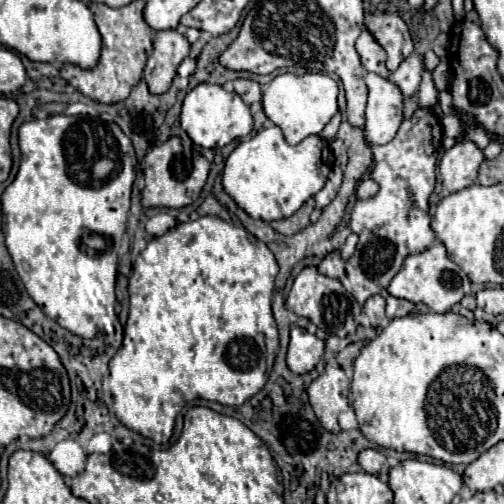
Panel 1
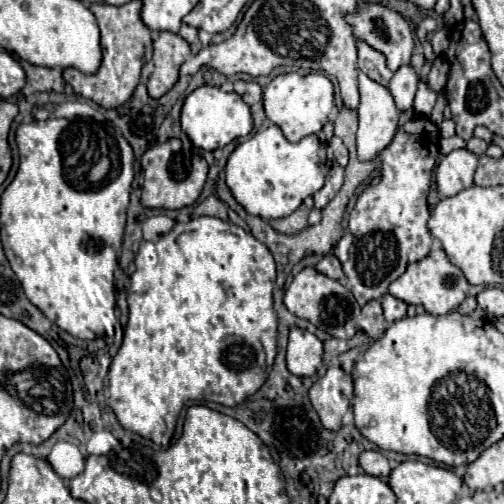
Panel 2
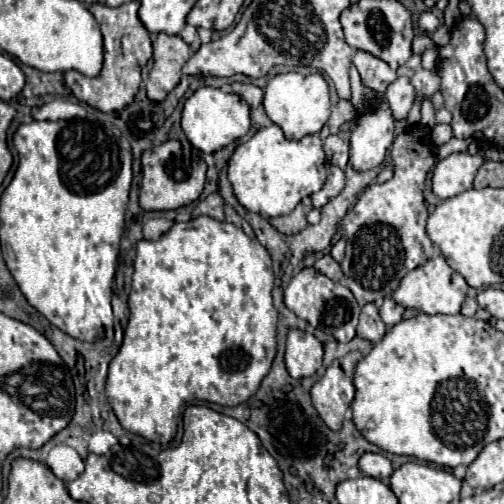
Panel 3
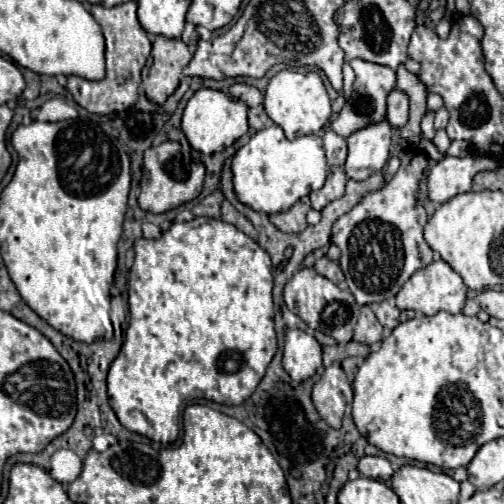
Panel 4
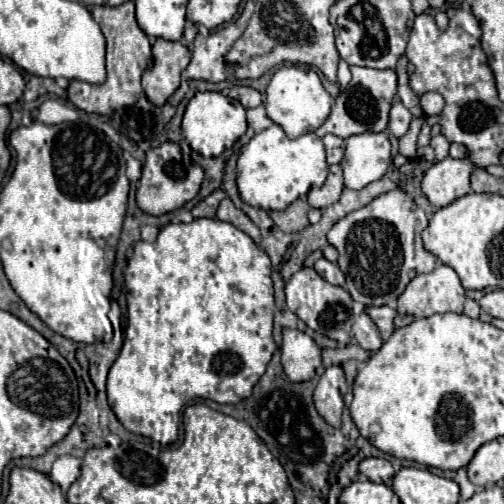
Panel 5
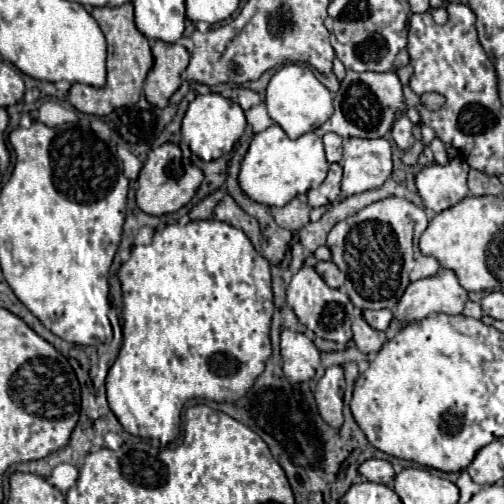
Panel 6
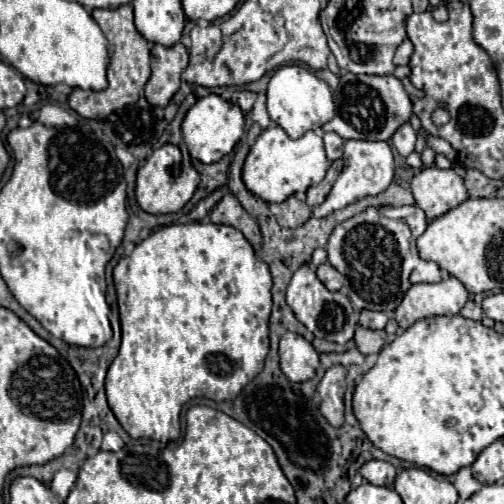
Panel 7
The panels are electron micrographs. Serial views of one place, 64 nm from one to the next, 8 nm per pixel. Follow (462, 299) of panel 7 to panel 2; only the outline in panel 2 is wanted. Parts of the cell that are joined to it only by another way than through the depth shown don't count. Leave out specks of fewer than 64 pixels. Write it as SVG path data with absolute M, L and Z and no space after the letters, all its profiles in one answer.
M442 248L432 250L426 258L422 258L420 262L414 262L408 266L408 270L390 284L390 294L406 304L414 304L414 306L424 306L426 312L430 314L450 314L454 312L462 300L468 296L470 284L466 282L464 274L460 272L460 268L456 268L454 264L448 262L446 254Z

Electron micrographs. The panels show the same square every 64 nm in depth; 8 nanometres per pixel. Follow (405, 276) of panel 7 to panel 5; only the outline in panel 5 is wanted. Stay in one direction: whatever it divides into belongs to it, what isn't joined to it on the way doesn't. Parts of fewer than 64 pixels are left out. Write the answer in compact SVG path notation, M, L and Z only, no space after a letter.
M398 188L374 198L370 204L350 212L332 226L328 242L338 250L338 266L346 276L346 290L354 302L360 302L366 308L392 304L414 276L436 268L436 258L422 248L420 240L420 232L426 224L426 212Z

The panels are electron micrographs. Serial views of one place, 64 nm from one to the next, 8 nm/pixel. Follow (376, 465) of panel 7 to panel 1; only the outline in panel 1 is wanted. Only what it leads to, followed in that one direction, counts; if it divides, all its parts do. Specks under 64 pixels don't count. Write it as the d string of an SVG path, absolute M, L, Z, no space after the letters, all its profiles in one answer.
M362 450L360 456L358 456L358 464L368 472L368 474L374 474L378 476L380 480L388 480L388 460L384 454L380 454L378 450Z

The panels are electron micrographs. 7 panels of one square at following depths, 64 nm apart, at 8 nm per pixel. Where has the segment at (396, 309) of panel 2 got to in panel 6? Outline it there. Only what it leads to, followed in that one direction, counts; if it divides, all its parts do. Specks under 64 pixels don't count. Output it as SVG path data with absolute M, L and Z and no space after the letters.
M364 310L362 318L376 330L386 330L390 320L392 320L392 312L390 310Z

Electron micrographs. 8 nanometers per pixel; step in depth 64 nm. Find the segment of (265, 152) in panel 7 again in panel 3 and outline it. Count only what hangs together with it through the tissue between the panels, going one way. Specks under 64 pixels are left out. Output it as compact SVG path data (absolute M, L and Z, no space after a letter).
M276 124L262 128L234 150L228 162L228 180L232 182L238 202L246 210L264 218L288 214L304 196L310 196L324 186L326 156L322 150L322 140L318 134L288 140Z

